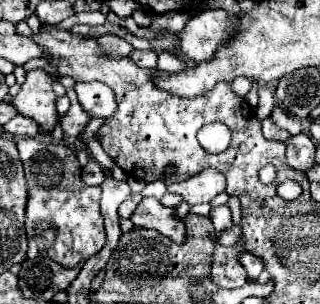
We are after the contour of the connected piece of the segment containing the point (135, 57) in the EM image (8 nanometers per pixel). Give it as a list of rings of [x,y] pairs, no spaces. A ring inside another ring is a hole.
[[[133,51],[131,61],[139,67],[147,67],[147,69],[155,69],[157,67],[157,53],[149,53],[149,51]]]

